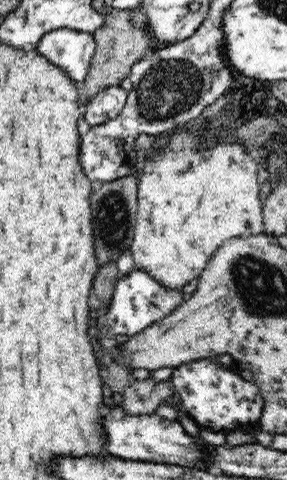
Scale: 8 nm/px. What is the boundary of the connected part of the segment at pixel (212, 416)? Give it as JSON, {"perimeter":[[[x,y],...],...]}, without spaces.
{"perimeter":[[[200,359],[175,369],[170,379],[173,389],[180,394],[183,411],[200,428],[228,432],[258,426],[264,408],[260,389],[226,365],[220,365],[214,359]]]}

